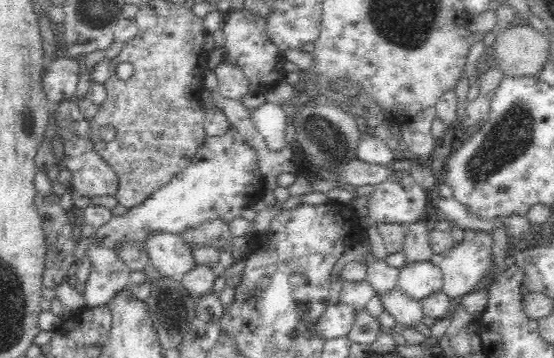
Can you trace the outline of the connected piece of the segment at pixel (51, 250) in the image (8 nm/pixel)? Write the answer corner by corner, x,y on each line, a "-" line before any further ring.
48,194
42,204
37,204
37,212
41,218
41,227
45,234
45,266
42,278
42,286
54,289
66,281
68,270
75,262
76,238
72,236
74,226
70,215
62,209
56,194

